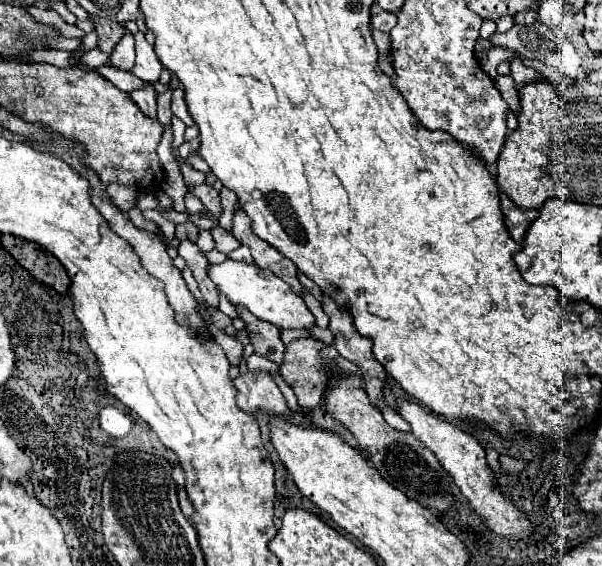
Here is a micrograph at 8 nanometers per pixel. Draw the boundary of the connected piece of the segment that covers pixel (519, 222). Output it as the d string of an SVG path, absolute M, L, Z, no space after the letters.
M503 192L499 196L501 196L501 210L505 214L505 226L507 226L509 234L511 234L511 238L521 244L527 226L539 216L539 210L527 210L525 212L511 198L507 198Z

